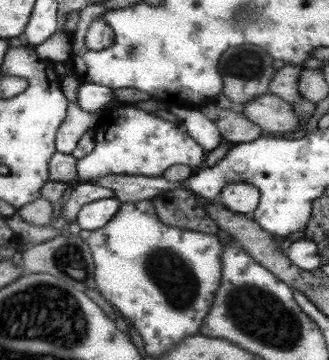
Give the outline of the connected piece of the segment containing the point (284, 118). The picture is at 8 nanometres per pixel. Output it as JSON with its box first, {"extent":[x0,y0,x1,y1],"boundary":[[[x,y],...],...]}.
{"extent":[237,93,301,134],"boundary":[[[265,93],[247,103],[237,106],[257,126],[261,126],[265,134],[293,133],[301,128],[301,121],[288,104],[280,96]]]}

